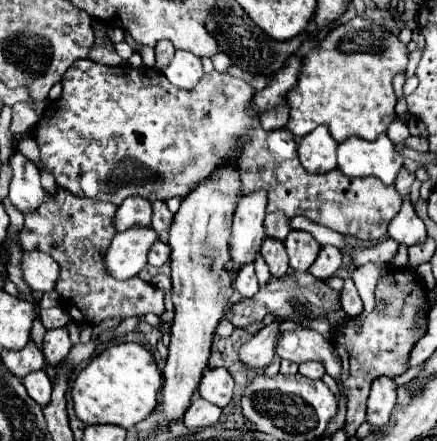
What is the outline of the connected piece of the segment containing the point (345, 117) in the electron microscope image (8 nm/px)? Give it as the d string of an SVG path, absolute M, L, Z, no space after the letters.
M355 17L351 23L333 29L327 33L315 49L311 49L301 63L301 73L297 79L297 85L287 93L289 103L289 123L287 129L295 137L303 137L311 133L317 125L327 125L331 137L341 143L349 137L361 137L361 139L377 139L381 133L387 131L391 121L395 119L395 105L397 97L393 93L393 77L401 73L407 67L407 47L399 41L397 35L385 33L381 27L377 27L373 21Z

